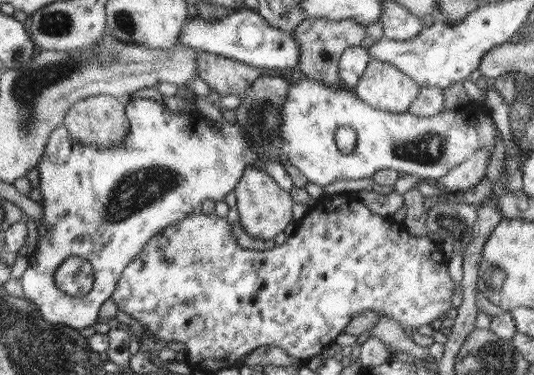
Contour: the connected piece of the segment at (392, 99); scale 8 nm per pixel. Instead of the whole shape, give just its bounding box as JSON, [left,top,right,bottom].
[353,58,421,114]

